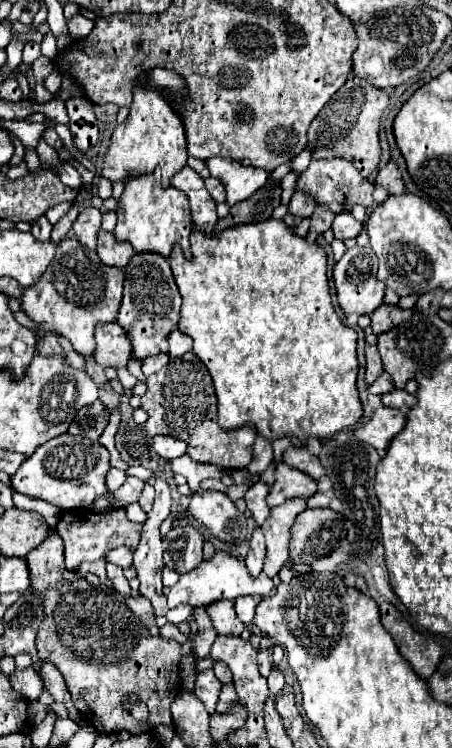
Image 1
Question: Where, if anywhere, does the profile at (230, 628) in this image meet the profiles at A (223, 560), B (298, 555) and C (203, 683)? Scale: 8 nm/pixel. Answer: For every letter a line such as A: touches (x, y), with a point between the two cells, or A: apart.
A: touches (217, 601)
B: apart
C: apart

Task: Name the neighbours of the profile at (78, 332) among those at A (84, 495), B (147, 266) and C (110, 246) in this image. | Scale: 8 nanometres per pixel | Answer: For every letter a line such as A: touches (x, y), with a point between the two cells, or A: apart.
A: apart
B: touches (122, 294)
C: touches (105, 263)

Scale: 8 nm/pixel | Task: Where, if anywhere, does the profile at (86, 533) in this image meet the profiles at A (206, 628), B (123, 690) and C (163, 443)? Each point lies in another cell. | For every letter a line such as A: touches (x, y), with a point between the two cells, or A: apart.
A: apart
B: touches (63, 553)
C: apart

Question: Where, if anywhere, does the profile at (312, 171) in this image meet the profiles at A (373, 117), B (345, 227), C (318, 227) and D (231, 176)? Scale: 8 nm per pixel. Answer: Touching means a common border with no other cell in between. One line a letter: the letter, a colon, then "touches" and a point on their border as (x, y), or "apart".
A: touches (345, 159)
B: touches (342, 213)
C: touches (326, 208)
D: apart

